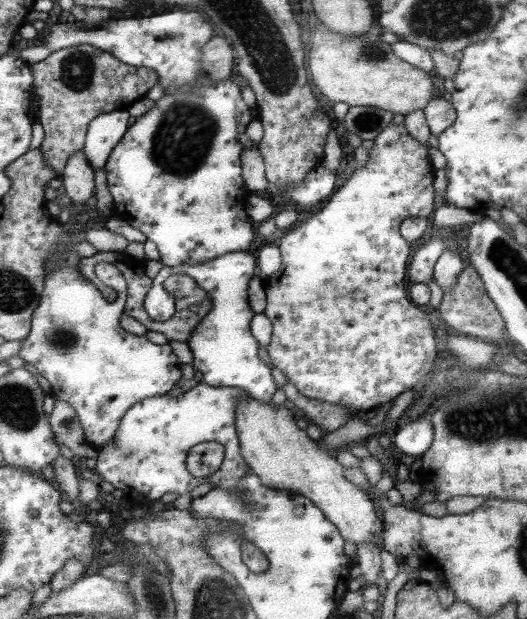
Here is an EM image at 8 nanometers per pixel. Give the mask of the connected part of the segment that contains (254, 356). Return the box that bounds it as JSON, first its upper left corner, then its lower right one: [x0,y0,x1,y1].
[145,250,276,404]

